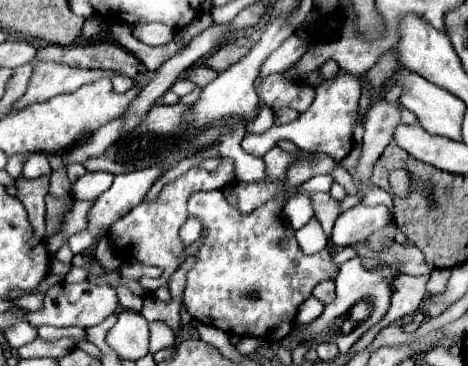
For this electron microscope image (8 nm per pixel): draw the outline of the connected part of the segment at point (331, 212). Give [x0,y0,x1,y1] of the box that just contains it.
[312,192,340,236]

